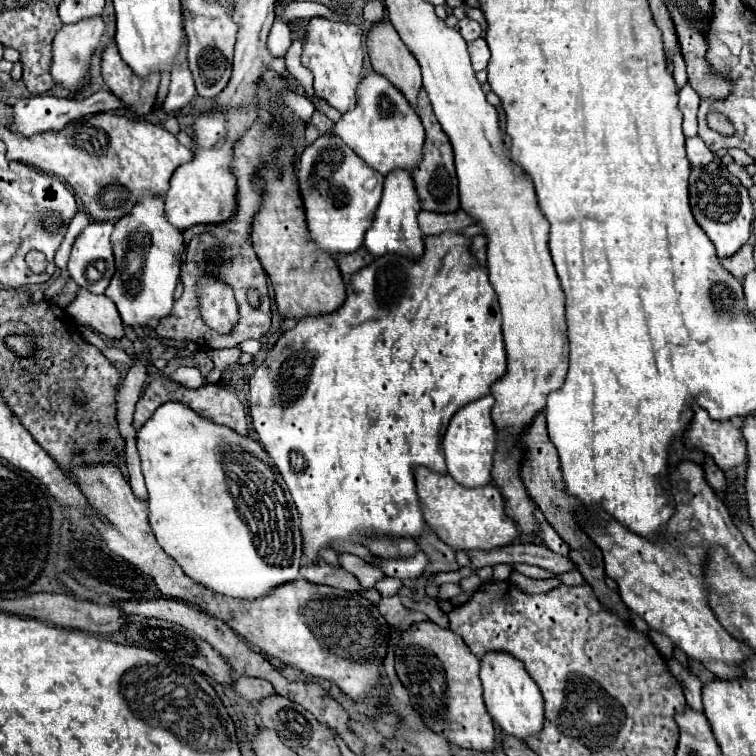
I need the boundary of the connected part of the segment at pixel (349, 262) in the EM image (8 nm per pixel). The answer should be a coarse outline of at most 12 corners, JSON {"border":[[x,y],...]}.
{"border":[[364,250],[338,258],[344,278],[368,266],[374,258]]}

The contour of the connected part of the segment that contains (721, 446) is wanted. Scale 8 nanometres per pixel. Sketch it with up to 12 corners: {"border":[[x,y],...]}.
{"border":[[696,406],[686,444],[712,456],[722,472],[746,460],[732,422],[712,422]]}

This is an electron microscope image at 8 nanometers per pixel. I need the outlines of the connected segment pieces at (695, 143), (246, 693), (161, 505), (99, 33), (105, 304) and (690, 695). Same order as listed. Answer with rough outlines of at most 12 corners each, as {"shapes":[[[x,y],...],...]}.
{"shapes":[[[700,138],[686,140],[686,154],[692,166],[706,166],[714,154]],[[238,676],[232,690],[248,702],[258,702],[274,688],[268,680]],[[168,402],[136,446],[154,536],[258,600],[298,510],[258,440]],[[102,18],[64,24],[52,44],[50,74],[78,94],[94,50]],[[84,288],[66,312],[82,326],[122,338],[114,302]],[[668,662],[688,706],[702,712],[702,684],[688,668]]]}

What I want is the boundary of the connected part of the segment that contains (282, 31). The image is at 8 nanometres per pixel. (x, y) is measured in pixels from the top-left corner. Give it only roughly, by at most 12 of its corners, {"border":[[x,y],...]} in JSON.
{"border":[[276,20],[268,34],[268,52],[286,56],[292,44],[290,26]]}

